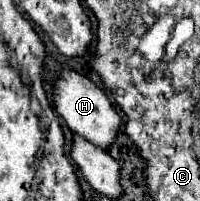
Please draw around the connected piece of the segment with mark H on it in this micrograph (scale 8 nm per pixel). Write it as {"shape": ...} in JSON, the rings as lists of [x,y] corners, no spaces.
{"shape":[[[66,69],[66,71],[62,71],[60,79],[56,79],[56,83],[54,83],[54,103],[56,103],[58,115],[66,121],[66,125],[76,135],[84,137],[86,141],[90,141],[92,145],[96,145],[104,151],[110,149],[110,145],[114,143],[114,139],[122,127],[122,117],[98,85],[94,85],[88,77]]]}

